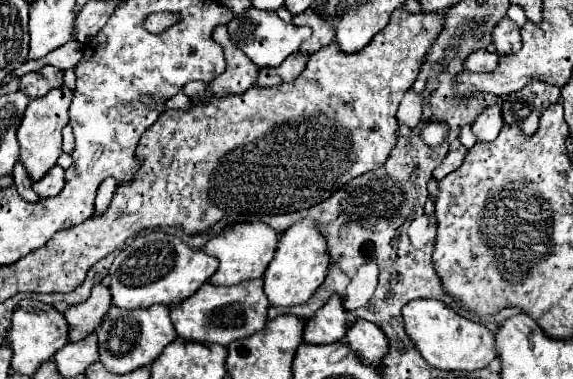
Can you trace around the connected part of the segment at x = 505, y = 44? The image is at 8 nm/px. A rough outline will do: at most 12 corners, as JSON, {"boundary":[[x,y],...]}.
{"boundary":[[503,17],[491,35],[499,55],[519,51],[521,37],[513,21]]}

